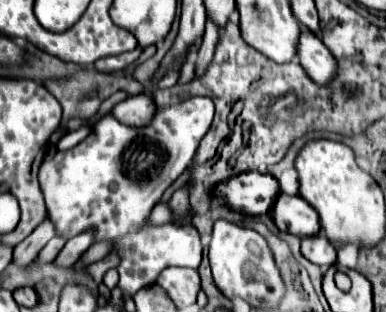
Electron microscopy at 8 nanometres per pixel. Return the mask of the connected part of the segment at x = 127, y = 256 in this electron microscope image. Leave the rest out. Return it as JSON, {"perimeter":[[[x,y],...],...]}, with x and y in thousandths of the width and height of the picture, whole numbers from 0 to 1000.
{"perimeter":[[[497,308],[477,327],[451,340],[430,340],[425,353],[409,346],[394,391],[373,410],[337,410],[306,391],[285,359],[264,372],[233,436],[212,449],[187,481],[150,487],[135,513],[119,513],[104,532],[104,603],[114,615],[124,699],[145,712],[145,750],[166,763],[187,763],[223,731],[249,731],[249,769],[290,769],[295,801],[311,808],[311,904],[306,917],[332,942],[347,949],[363,923],[389,917],[404,904],[415,872],[435,853],[487,853],[513,859],[523,833],[523,776],[513,737],[503,724],[461,724],[461,718],[420,718],[394,724],[378,718],[378,699],[399,654],[420,635],[430,603],[456,583],[456,571],[487,538],[508,494],[508,468],[518,442],[539,423],[554,378],[554,327],[539,308]]]}

